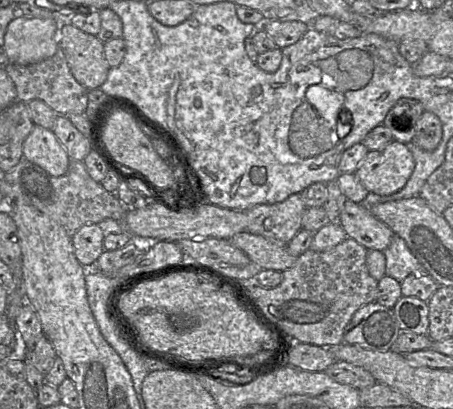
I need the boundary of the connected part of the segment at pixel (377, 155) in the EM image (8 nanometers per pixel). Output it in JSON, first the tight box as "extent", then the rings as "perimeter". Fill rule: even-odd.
{"extent":[355,141,415,196],"perimeter":[[[392,141],[378,150],[369,150],[355,175],[371,193],[387,196],[402,189],[415,168],[409,145]]]}

